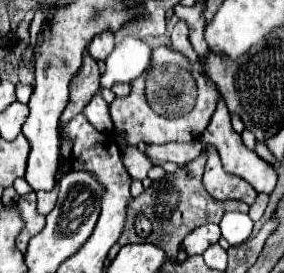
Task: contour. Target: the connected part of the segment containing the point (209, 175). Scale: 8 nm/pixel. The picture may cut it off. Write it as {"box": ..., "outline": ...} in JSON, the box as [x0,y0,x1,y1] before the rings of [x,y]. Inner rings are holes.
{"box":[203,151,257,205],"outline":[[[209,151],[209,159],[205,165],[205,175],[203,175],[203,185],[205,185],[207,193],[219,201],[239,199],[239,201],[245,201],[247,205],[251,205],[257,197],[255,189],[245,179],[231,175],[223,169],[217,151]]]}

